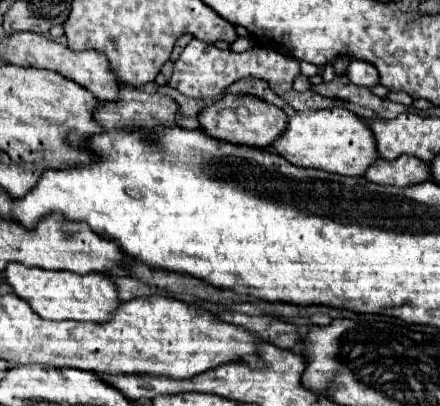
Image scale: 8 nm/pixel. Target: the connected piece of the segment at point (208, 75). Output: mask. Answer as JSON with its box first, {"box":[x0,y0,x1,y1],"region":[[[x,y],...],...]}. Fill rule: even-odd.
{"box":[169,39,301,99],"region":[[[191,39],[191,43],[183,49],[181,57],[177,59],[177,63],[173,67],[173,77],[171,77],[169,85],[187,97],[205,99],[205,97],[221,95],[231,83],[235,83],[239,79],[255,77],[255,79],[267,81],[271,91],[275,91],[277,95],[283,95],[285,91],[291,89],[293,79],[297,75],[301,75],[299,61],[295,61],[293,57],[279,55],[277,51],[273,51],[269,47],[253,47],[249,51],[235,53],[235,51],[221,51],[215,45],[207,45],[199,39]]]}

